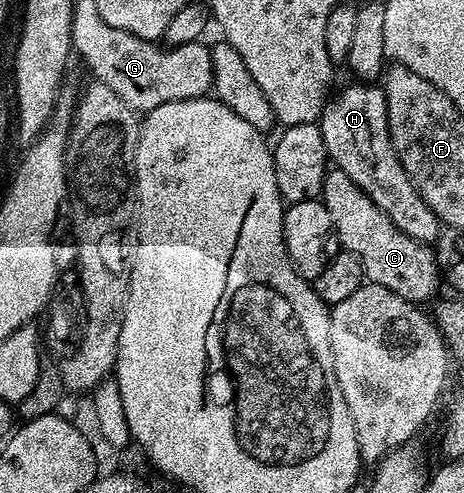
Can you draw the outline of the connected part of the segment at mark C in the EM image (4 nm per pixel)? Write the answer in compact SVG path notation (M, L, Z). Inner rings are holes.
M336 168L326 170L319 200L331 212L340 249L359 256L359 264L363 264L363 272L372 285L391 288L395 296L403 296L403 300L414 304L425 304L428 298L438 297L437 285L443 282L443 270L437 267L434 247L399 232L347 172Z

